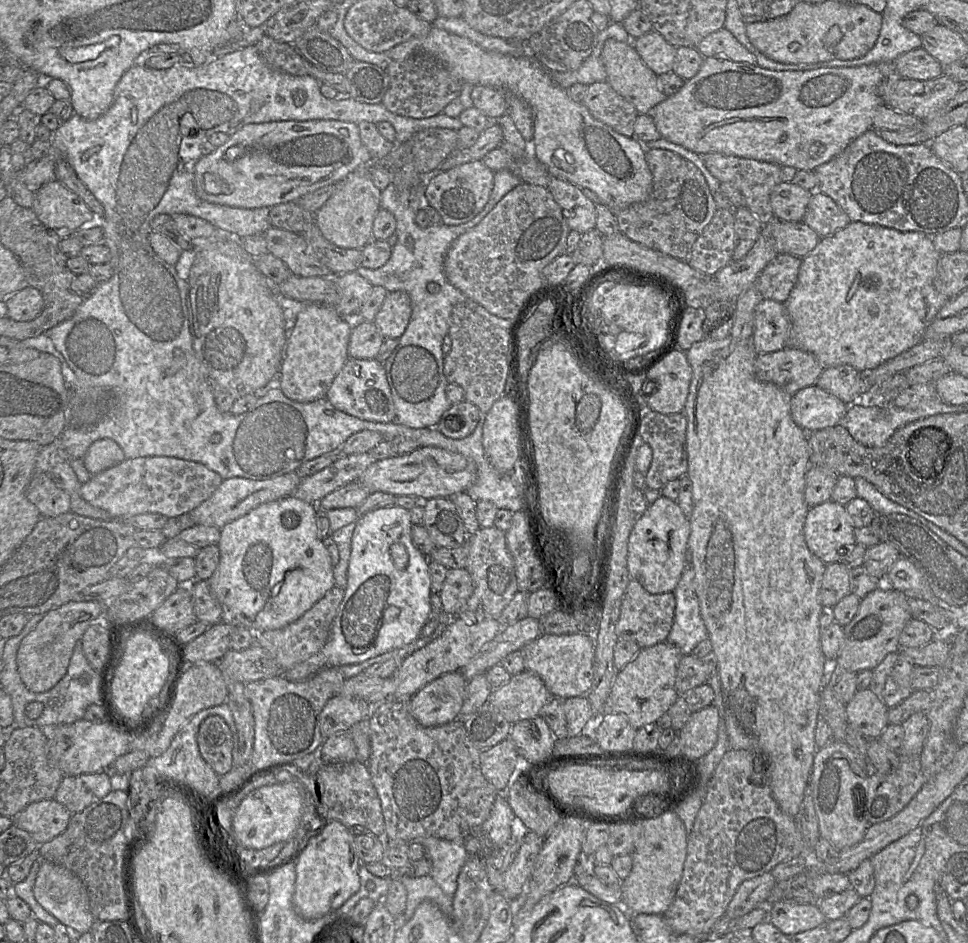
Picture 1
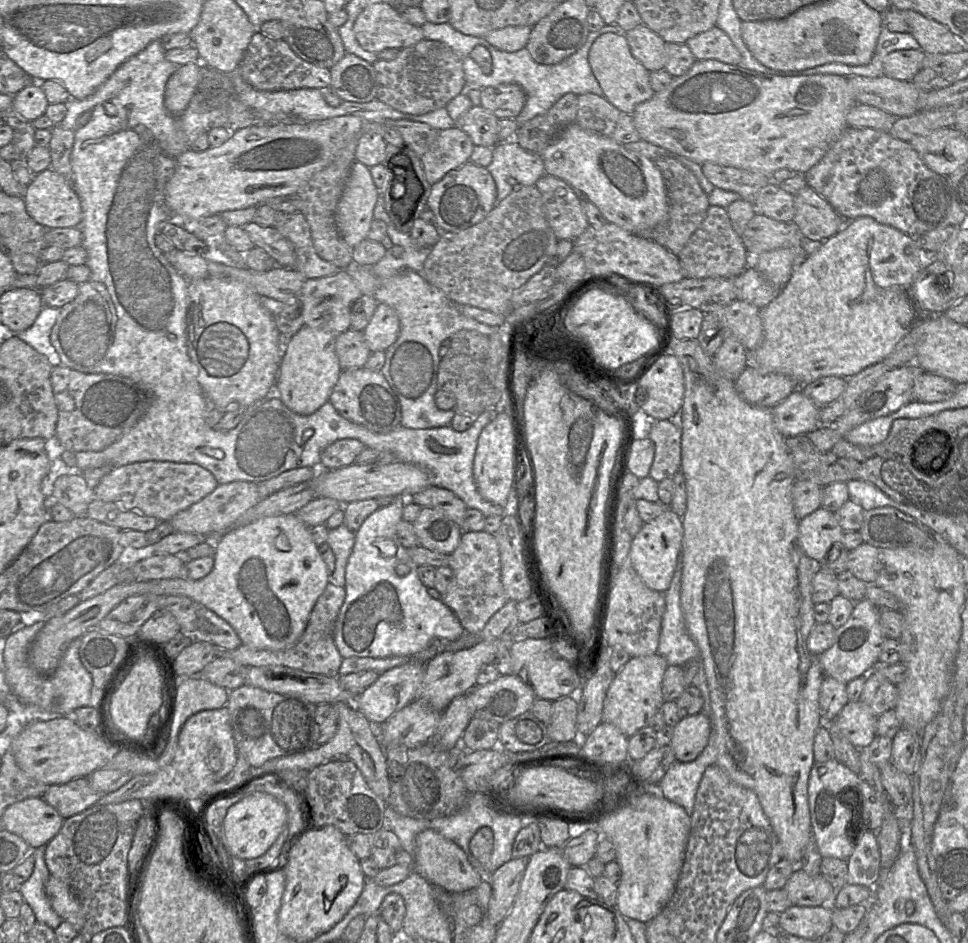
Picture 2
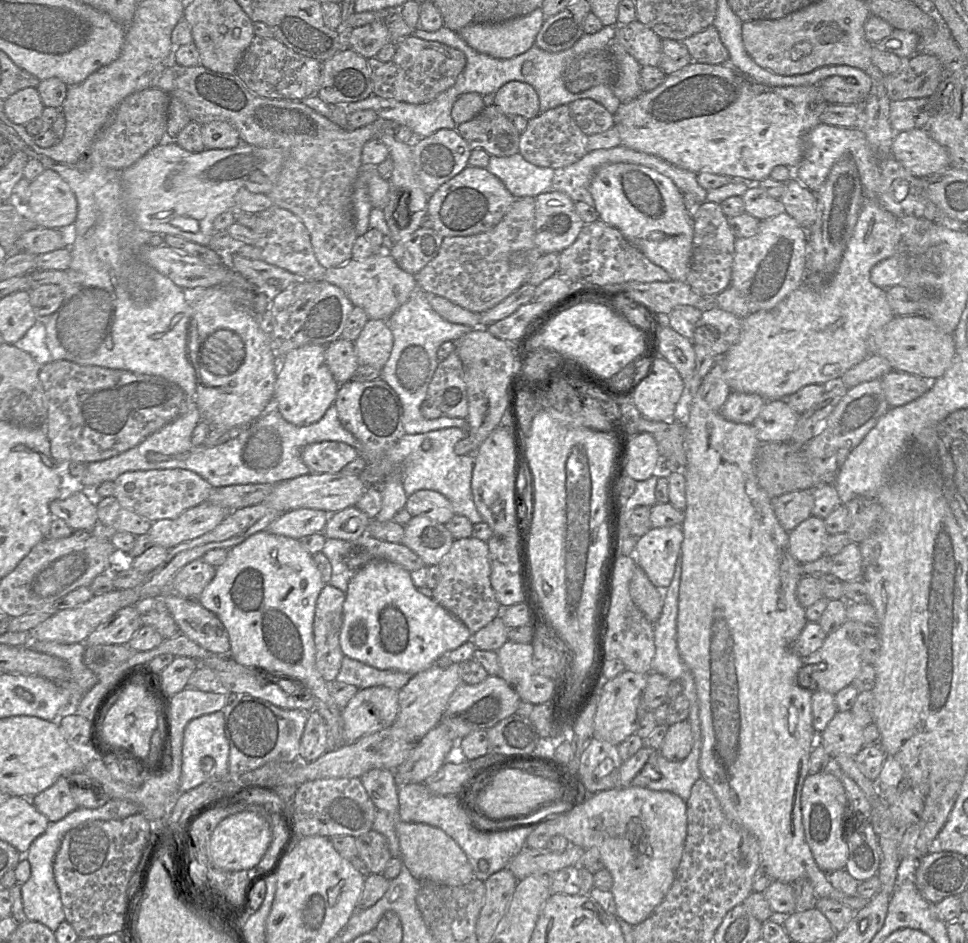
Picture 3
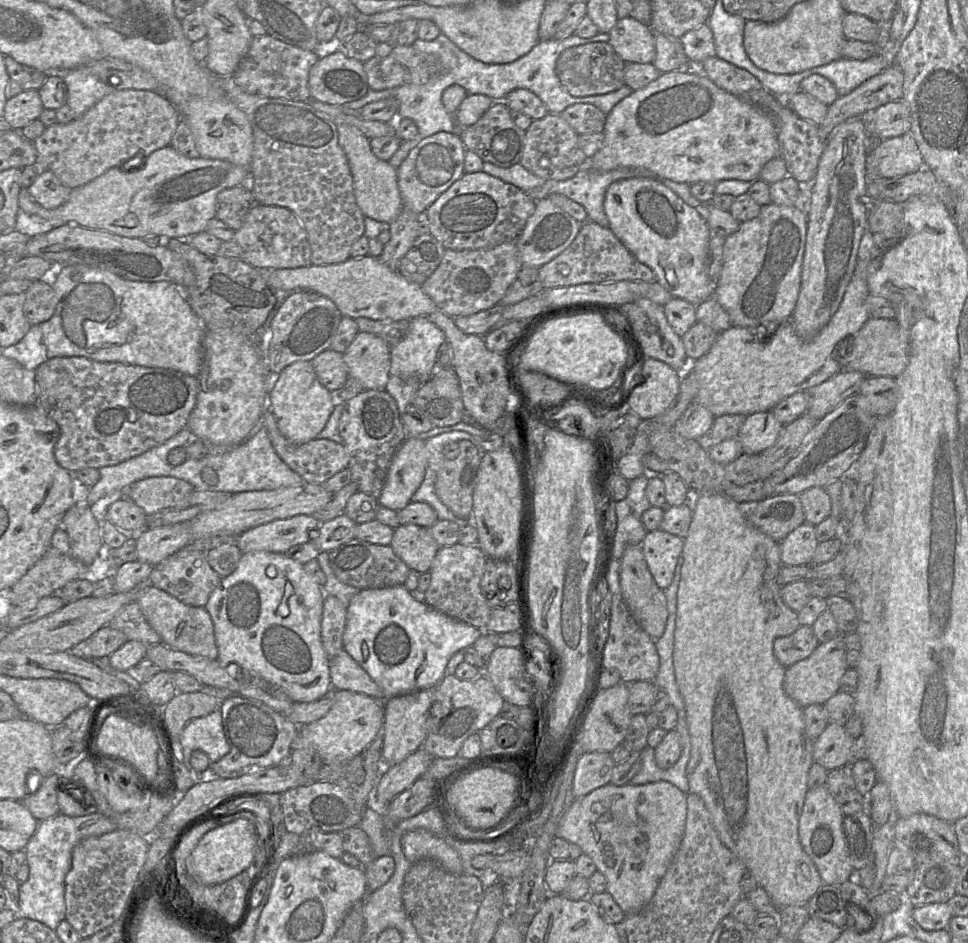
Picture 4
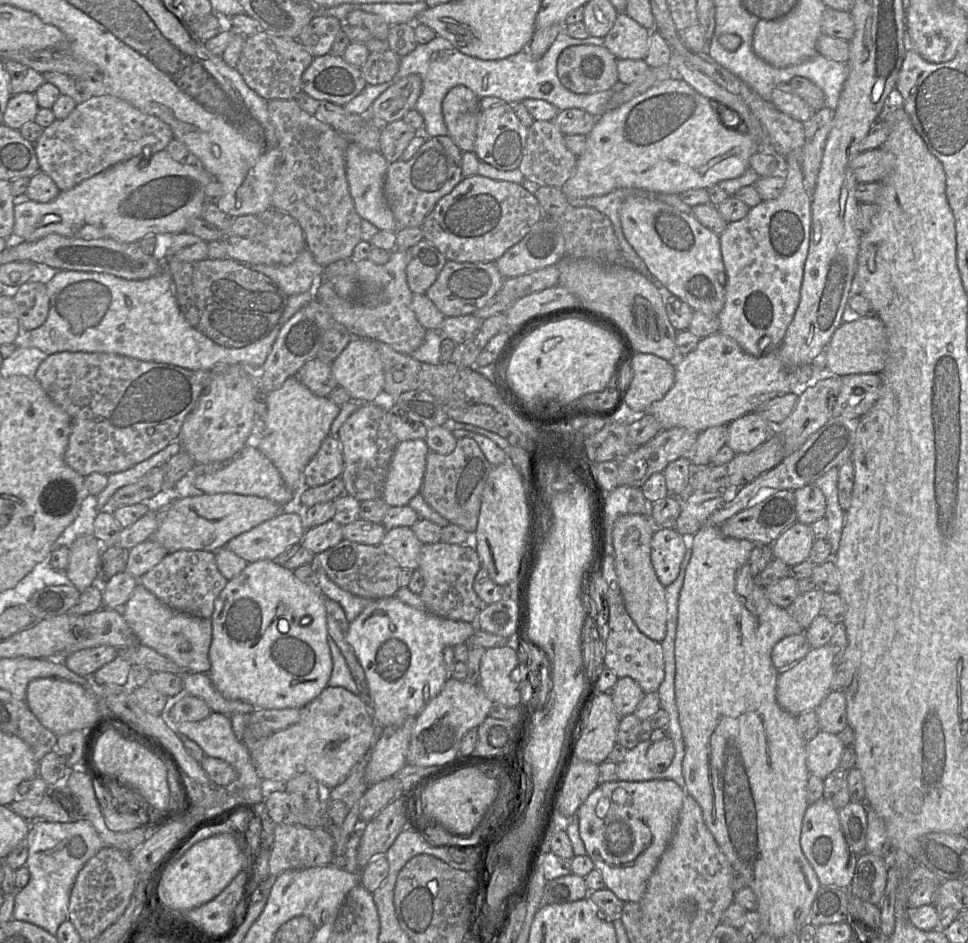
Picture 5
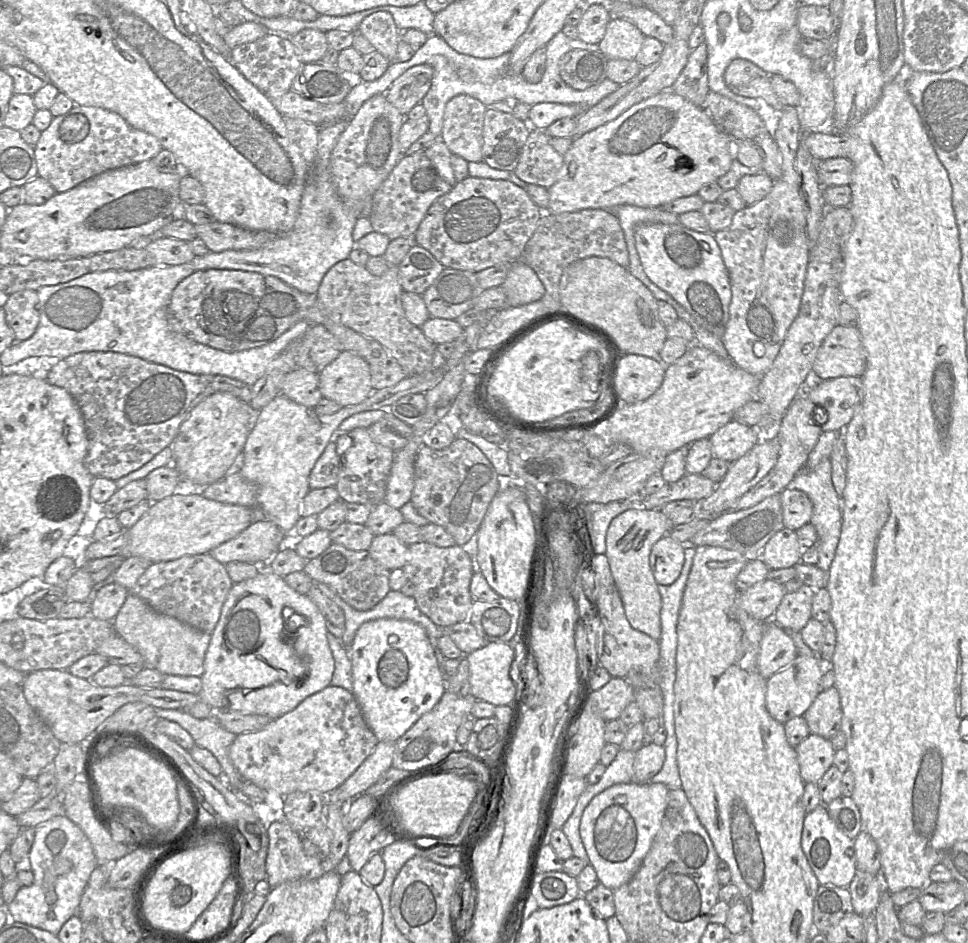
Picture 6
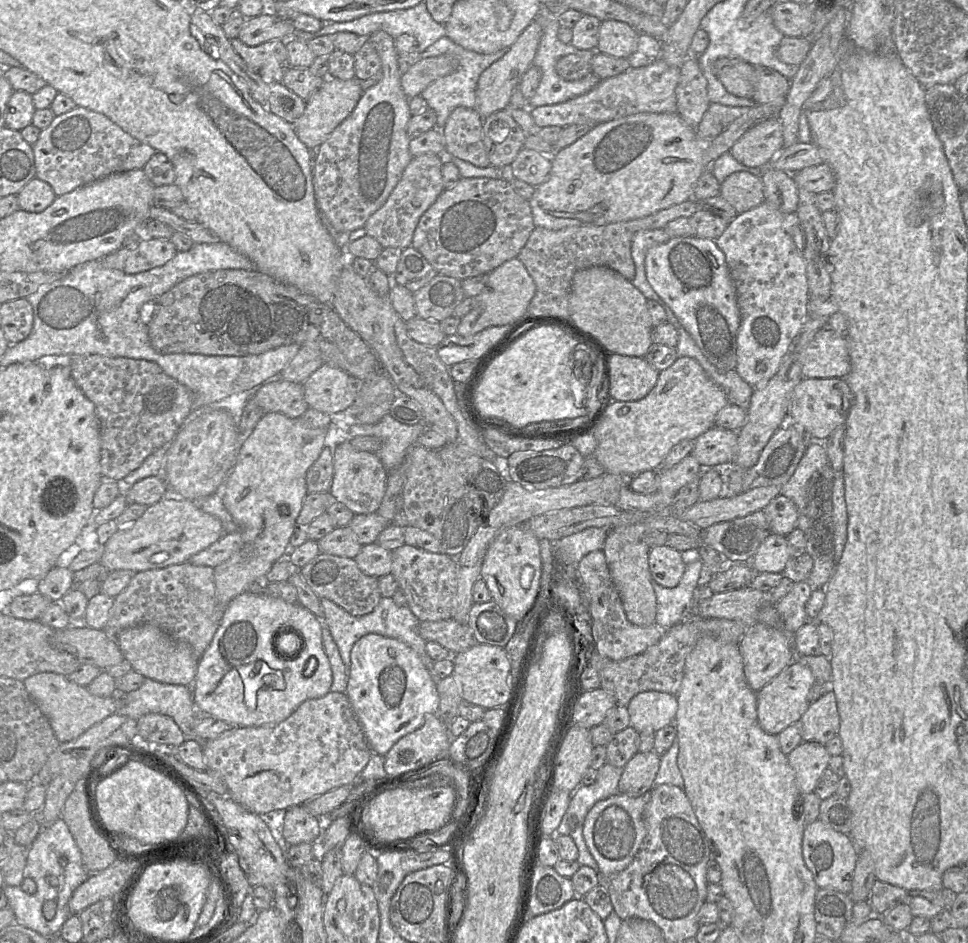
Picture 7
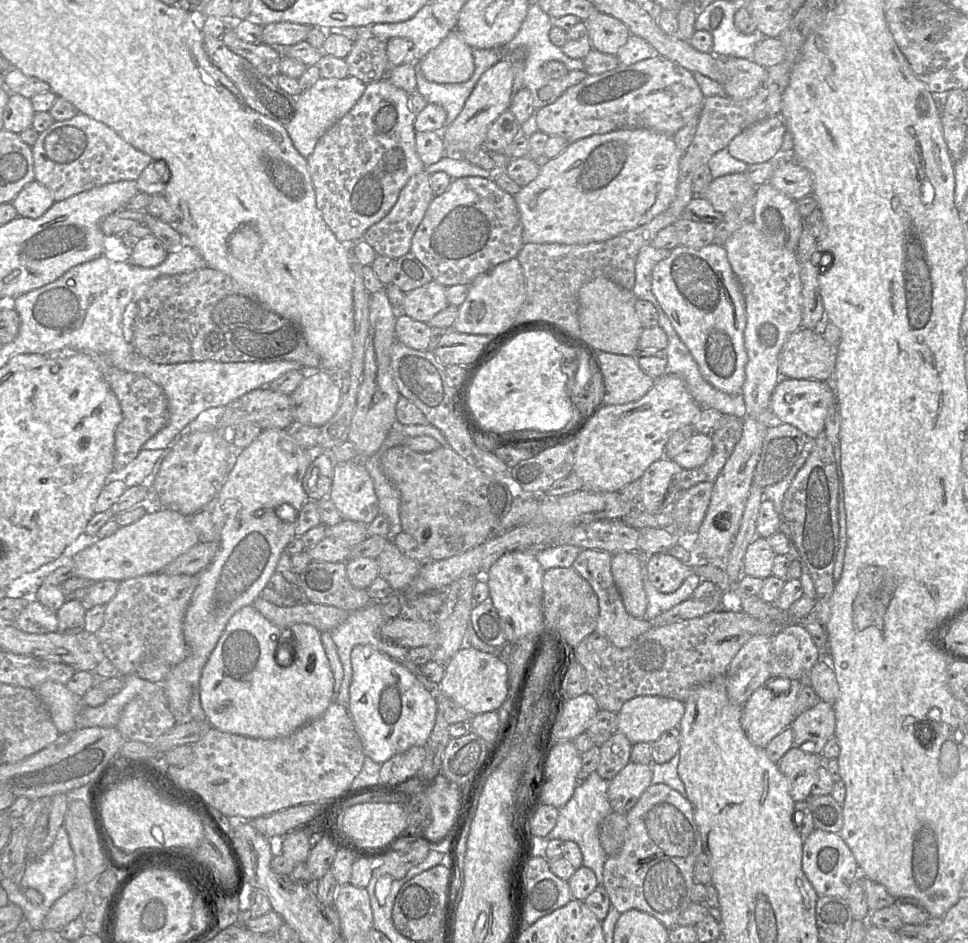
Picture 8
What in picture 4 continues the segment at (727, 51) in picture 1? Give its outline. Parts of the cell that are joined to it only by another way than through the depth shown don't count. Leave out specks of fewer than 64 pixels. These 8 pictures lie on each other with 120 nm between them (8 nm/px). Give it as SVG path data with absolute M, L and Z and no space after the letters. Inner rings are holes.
M707 23L685 33L679 43L690 65L699 65L705 59L716 56L713 32Z

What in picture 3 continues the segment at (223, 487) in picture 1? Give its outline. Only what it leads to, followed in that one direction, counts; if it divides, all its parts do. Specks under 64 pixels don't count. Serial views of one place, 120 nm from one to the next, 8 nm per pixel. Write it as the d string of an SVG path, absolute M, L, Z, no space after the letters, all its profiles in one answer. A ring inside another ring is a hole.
M205 501L176 518L153 522L148 534L153 545L170 549L213 530L229 512L221 506Z

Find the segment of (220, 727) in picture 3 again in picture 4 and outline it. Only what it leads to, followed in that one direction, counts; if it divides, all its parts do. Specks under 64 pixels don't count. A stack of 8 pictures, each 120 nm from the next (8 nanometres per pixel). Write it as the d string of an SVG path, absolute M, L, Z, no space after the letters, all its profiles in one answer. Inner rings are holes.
M219 708L206 716L189 721L184 726L179 741L183 763L189 769L194 784L219 778L211 772L211 765L204 772L198 772L190 764L190 757L194 750L205 752L211 763L219 761L229 752L230 746L224 734L222 713Z

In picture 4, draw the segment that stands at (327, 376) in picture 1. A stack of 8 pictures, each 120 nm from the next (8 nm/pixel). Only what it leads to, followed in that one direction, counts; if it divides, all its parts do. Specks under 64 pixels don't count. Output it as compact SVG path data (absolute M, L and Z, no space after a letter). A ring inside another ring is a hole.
M310 361L294 362L274 375L274 383L268 392L268 405L282 435L294 444L317 438L334 409L330 394L319 382Z

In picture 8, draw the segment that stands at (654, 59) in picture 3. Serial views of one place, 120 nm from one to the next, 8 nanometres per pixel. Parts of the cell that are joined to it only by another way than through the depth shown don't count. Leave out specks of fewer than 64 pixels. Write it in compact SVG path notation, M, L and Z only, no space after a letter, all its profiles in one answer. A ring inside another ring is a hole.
M600 11L594 12L584 22L592 47L605 54L617 55L631 35L626 24Z

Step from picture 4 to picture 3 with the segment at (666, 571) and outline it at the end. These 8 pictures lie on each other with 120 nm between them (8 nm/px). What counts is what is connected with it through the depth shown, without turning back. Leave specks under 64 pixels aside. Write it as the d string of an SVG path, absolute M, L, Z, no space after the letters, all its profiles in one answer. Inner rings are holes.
M669 526L651 528L637 540L634 550L637 565L664 594L672 581L683 539L681 526Z

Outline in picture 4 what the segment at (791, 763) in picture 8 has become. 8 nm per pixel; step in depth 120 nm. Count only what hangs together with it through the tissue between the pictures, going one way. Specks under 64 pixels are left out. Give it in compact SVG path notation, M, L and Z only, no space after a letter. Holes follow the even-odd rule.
M829 723L813 743L813 761L828 771L849 765L854 740L844 726Z

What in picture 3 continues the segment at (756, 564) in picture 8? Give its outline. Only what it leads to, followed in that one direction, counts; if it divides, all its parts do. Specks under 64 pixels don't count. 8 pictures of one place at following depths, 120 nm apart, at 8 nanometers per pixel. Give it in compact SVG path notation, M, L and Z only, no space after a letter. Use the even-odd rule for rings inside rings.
M810 516L789 533L789 550L801 564L811 563L825 555L826 541L825 519Z

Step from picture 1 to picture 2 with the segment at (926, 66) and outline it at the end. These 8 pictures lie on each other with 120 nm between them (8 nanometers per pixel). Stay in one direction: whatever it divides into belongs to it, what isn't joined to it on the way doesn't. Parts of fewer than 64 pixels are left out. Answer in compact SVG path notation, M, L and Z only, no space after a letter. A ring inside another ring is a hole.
M921 49L894 51L884 59L883 75L900 81L911 81L922 68L925 54Z

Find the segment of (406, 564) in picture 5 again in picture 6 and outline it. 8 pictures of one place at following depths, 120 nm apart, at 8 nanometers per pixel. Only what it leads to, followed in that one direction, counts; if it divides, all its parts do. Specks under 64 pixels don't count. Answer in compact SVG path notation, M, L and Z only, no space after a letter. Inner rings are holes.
M393 533L375 536L368 549L373 560L392 571L402 569L406 563L408 546Z

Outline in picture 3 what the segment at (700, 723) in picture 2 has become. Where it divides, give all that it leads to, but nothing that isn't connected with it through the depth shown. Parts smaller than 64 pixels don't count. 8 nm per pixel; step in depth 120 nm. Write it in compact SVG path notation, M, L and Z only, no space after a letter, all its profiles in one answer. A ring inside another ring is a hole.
M688 720L670 725L660 748L660 753L669 761L682 761L691 752L693 734Z

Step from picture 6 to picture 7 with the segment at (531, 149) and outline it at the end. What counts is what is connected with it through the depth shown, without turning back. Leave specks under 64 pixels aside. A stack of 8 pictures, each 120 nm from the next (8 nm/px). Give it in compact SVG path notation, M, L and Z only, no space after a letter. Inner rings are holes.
M523 147L511 167L515 179L537 187L548 179L552 161L549 156Z

